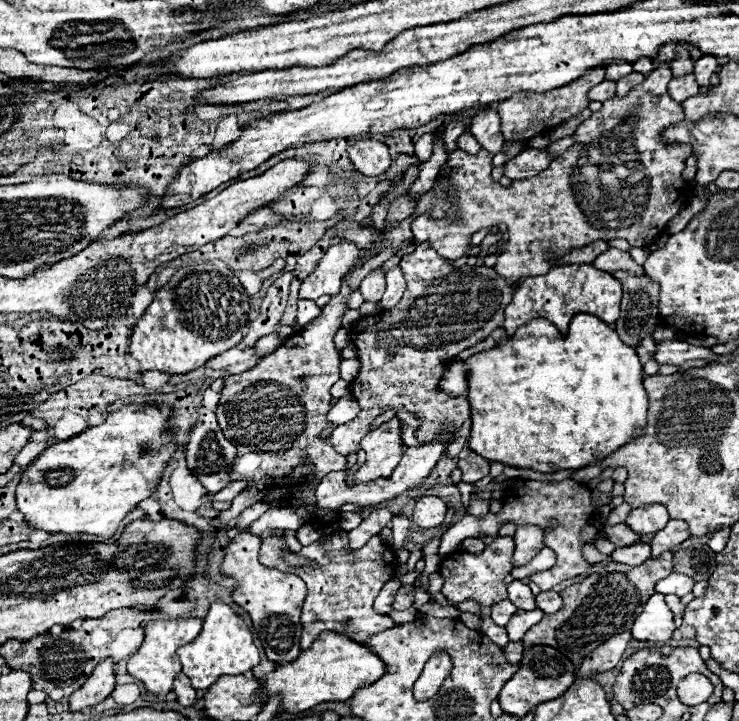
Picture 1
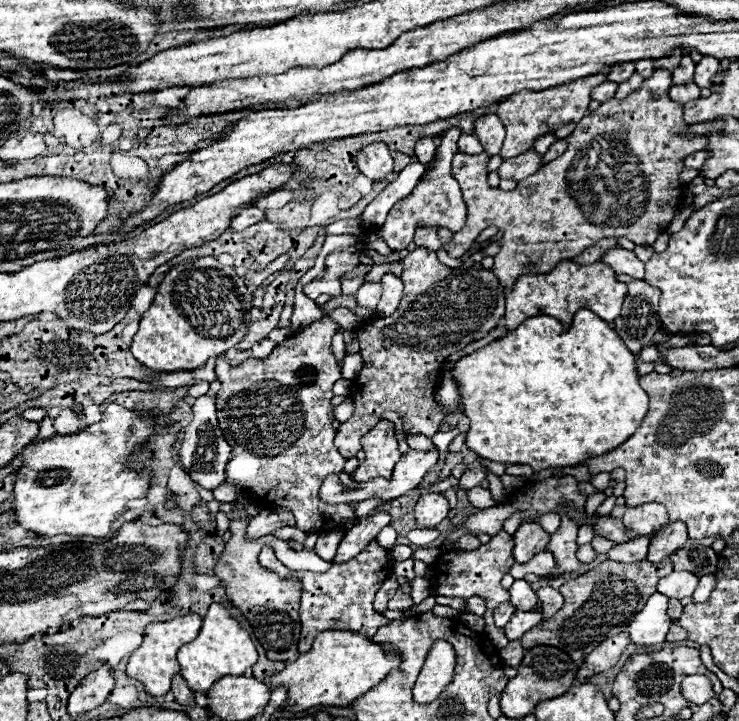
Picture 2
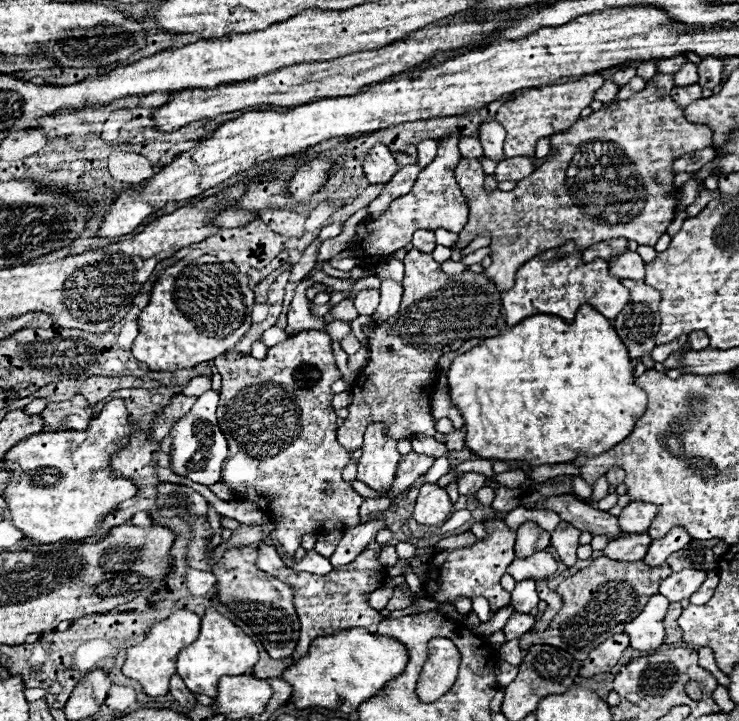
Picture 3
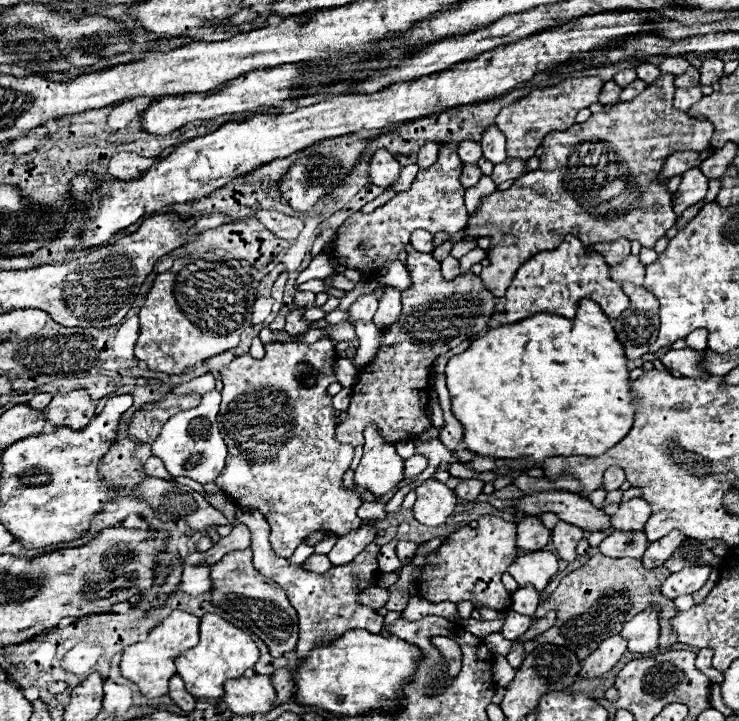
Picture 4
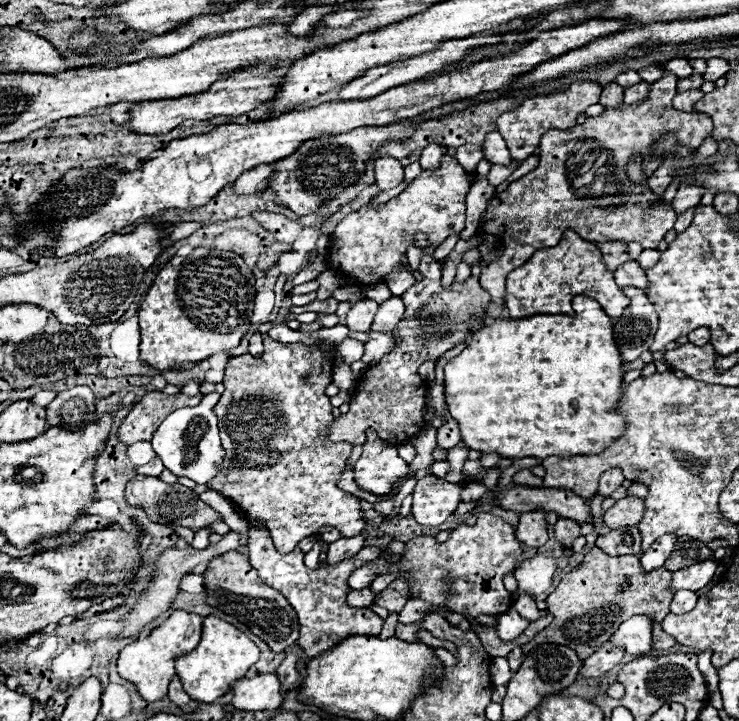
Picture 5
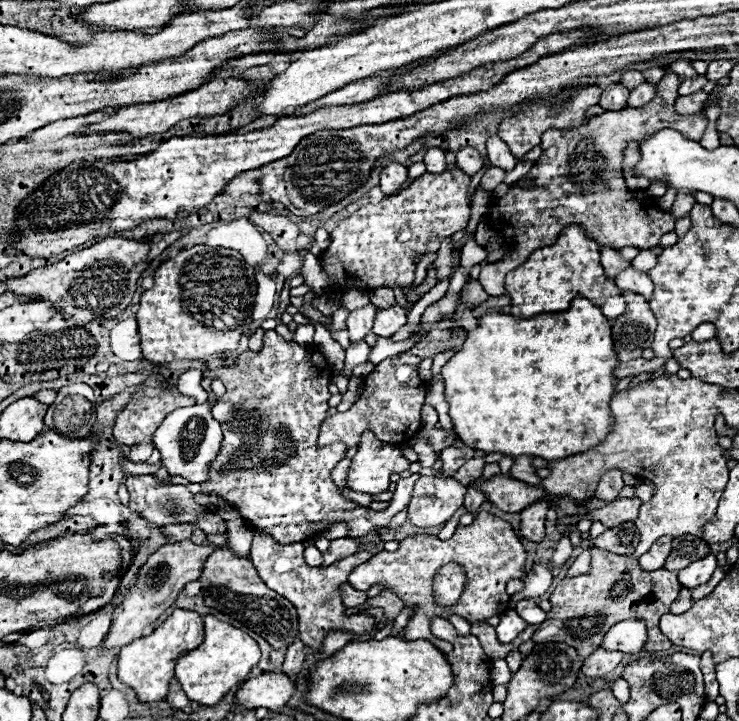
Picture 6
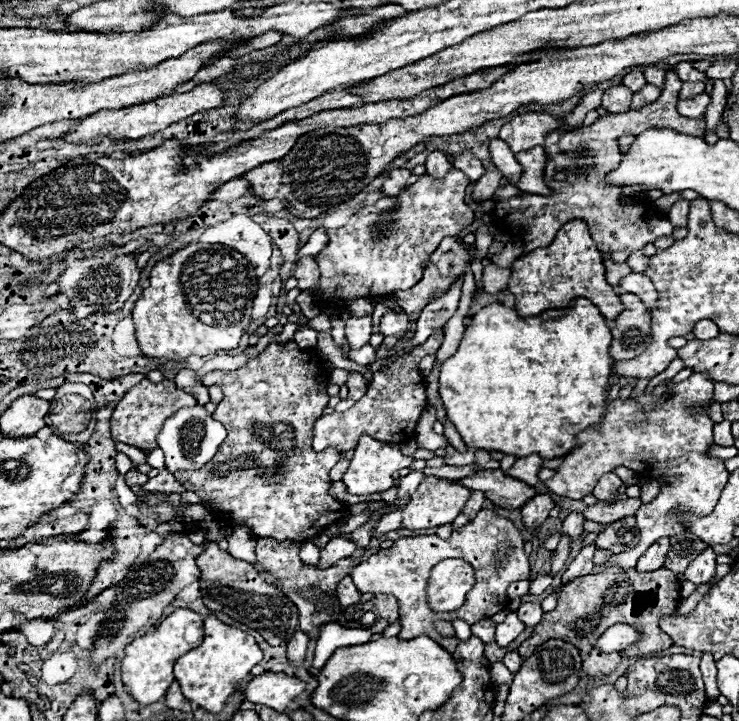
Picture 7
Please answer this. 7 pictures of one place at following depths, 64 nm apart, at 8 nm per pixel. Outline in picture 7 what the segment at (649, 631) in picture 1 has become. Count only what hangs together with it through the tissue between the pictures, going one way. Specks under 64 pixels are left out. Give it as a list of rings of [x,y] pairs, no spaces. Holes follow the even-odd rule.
[[[614,624],[612,628],[608,628],[596,640],[594,646],[604,650],[604,652],[622,652],[624,648],[628,648],[636,640],[638,640],[638,632],[632,626],[628,626],[628,624]]]

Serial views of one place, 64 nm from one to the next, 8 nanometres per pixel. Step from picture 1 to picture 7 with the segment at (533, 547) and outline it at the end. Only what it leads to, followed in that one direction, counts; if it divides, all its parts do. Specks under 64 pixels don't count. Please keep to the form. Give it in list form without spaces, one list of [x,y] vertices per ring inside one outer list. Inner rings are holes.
[[[536,494],[532,500],[528,500],[522,508],[522,520],[528,528],[536,528],[548,518],[550,508],[554,506],[554,500],[550,494]]]

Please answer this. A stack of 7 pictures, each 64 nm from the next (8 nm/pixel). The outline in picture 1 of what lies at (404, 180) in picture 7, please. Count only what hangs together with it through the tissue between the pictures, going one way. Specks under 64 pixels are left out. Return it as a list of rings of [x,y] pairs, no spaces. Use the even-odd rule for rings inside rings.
[[[366,140],[366,142],[354,144],[352,148],[348,148],[348,154],[350,154],[350,160],[354,162],[356,170],[364,176],[380,176],[392,164],[388,146],[384,142],[376,142],[376,140]]]

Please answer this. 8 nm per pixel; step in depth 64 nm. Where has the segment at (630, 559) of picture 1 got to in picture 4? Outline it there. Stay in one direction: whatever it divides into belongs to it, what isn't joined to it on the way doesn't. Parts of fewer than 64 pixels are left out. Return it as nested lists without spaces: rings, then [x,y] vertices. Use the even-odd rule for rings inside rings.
[[[614,530],[600,542],[598,550],[608,558],[640,558],[646,546],[648,542],[644,540],[644,532]]]

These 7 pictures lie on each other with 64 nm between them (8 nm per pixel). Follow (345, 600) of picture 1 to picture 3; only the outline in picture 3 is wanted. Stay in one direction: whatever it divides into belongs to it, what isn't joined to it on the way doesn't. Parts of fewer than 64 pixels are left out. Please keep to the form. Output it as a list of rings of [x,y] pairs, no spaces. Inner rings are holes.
[[[264,542],[260,544],[256,566],[262,572],[266,572],[278,580],[292,584],[294,608],[300,618],[300,640],[296,646],[296,652],[300,656],[308,654],[310,642],[318,636],[328,636],[332,632],[342,632],[342,630],[350,630],[350,628],[366,628],[372,634],[376,632],[376,628],[384,620],[384,616],[378,610],[370,608],[366,598],[368,598],[368,592],[380,588],[382,580],[388,576],[384,566],[378,562],[378,556],[380,556],[380,544],[372,542],[352,564],[346,564],[344,568],[334,568],[326,576],[316,576],[316,574],[308,574],[308,572],[294,572],[292,568],[288,568],[282,562],[282,558],[276,554],[274,546],[268,546]]]

